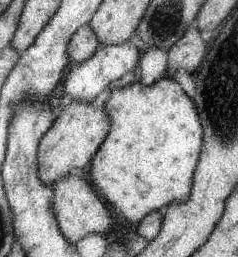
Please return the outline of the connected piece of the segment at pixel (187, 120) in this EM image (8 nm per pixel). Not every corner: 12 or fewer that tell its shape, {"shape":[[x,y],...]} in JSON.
{"shape":[[172,78],[114,88],[90,181],[154,239],[203,142]]}

